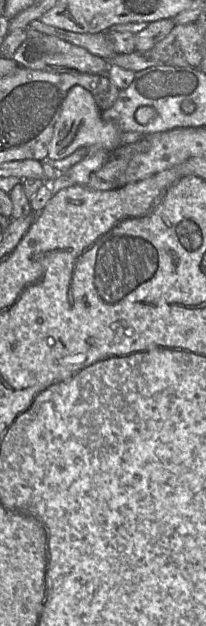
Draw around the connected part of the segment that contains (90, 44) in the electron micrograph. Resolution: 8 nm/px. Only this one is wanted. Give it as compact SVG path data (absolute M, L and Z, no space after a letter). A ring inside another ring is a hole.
M34 20L30 23L30 29L36 30L43 34L54 35L73 45L82 47L91 54L99 56L105 60L111 60L115 55L114 50L107 40L107 33L76 33L66 31L42 23L40 20Z

